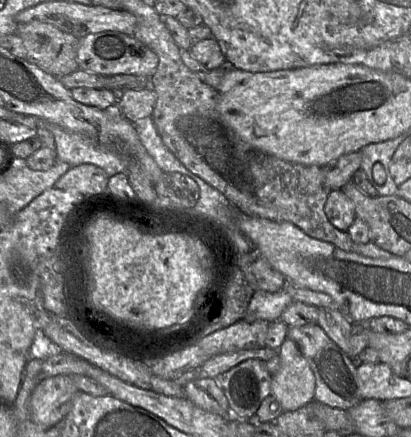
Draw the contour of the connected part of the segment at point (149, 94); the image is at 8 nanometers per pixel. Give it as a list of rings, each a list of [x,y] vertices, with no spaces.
[[[151,88],[126,90],[119,94],[118,106],[124,118],[134,123],[152,116],[156,103],[156,93]]]

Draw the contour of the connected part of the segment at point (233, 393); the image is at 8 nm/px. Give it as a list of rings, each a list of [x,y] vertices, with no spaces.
[[[245,360],[214,378],[237,420],[253,420],[262,401],[271,394],[272,375],[266,361]]]

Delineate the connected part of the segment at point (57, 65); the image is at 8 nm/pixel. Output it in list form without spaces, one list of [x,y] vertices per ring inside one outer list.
[[[38,21],[18,25],[16,30],[26,48],[26,60],[46,73],[60,78],[79,69],[79,39],[72,34]]]

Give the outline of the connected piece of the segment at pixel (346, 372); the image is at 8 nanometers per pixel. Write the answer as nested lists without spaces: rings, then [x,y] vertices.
[[[317,324],[289,327],[287,338],[294,341],[308,361],[315,377],[315,401],[333,408],[348,410],[361,399],[358,389],[357,367],[352,359],[334,343]]]

